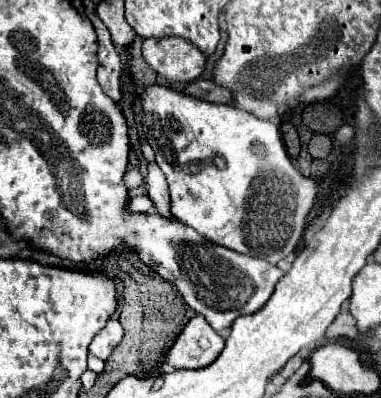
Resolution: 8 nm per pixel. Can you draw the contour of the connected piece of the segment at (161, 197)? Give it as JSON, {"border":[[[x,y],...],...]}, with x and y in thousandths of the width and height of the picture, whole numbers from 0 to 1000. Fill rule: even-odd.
{"border":[[[388,410],[388,435],[383,435],[383,475],[394,500],[409,515],[409,530],[420,540],[446,540],[446,495],[441,495],[441,460],[436,445],[425,440],[420,420],[409,410]]]}

